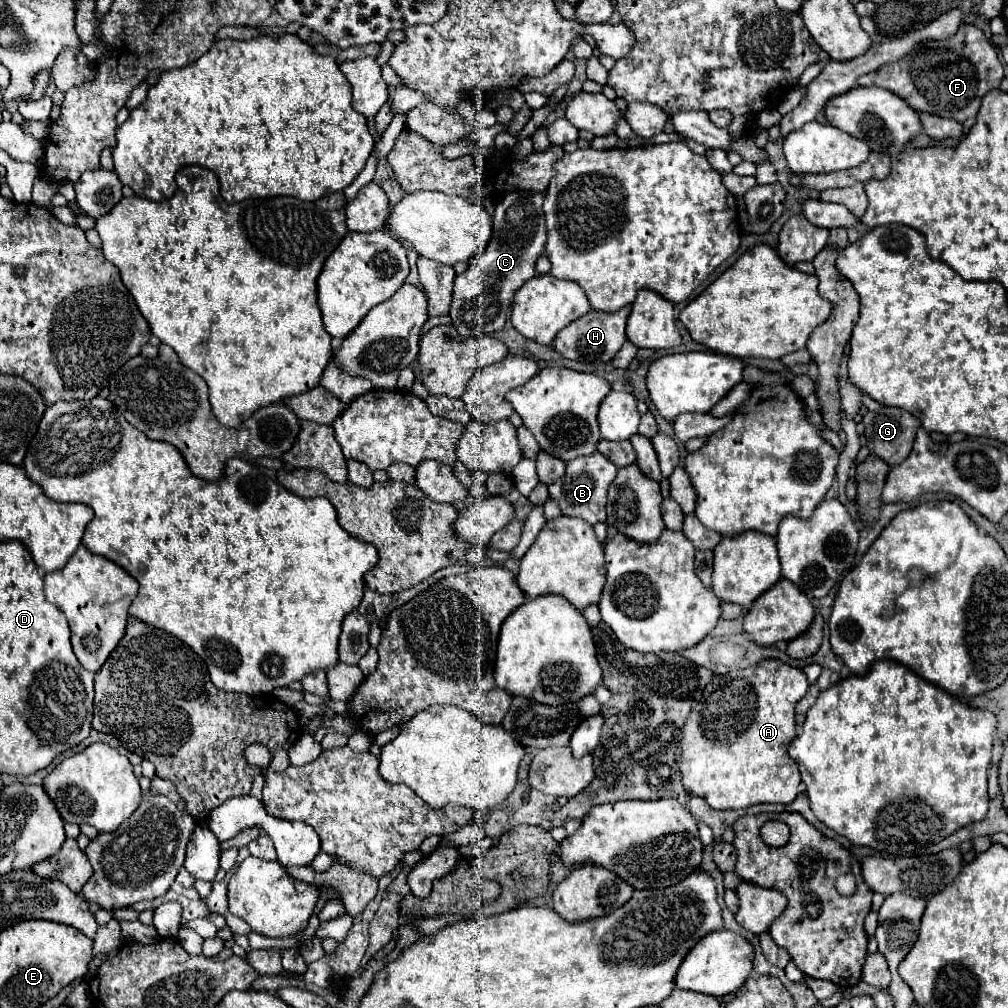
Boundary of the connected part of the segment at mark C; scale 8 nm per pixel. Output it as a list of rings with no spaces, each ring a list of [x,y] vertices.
[[[509,193],[495,205],[491,243],[469,261],[469,267],[455,277],[453,299],[449,315],[453,327],[465,335],[485,335],[499,331],[505,325],[513,293],[531,277],[535,277],[535,261],[545,251],[545,223],[543,223],[543,195],[545,193]]]

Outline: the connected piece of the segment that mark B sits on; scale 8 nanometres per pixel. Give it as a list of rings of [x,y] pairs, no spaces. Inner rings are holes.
[[[599,451],[573,459],[567,463],[567,473],[549,485],[549,495],[559,503],[561,513],[567,517],[581,517],[587,523],[595,525],[599,521],[605,521],[605,501],[607,501],[607,489],[613,483],[617,475],[617,467]]]

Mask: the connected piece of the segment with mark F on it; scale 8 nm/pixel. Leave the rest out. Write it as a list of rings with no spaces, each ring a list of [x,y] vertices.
[[[963,23],[963,27],[959,27],[959,31],[947,39],[917,43],[915,49],[899,61],[871,73],[871,79],[859,79],[859,85],[877,85],[889,89],[919,113],[925,111],[963,123],[965,119],[977,115],[983,95],[997,89],[1001,79],[1003,65],[995,47],[979,27]]]

